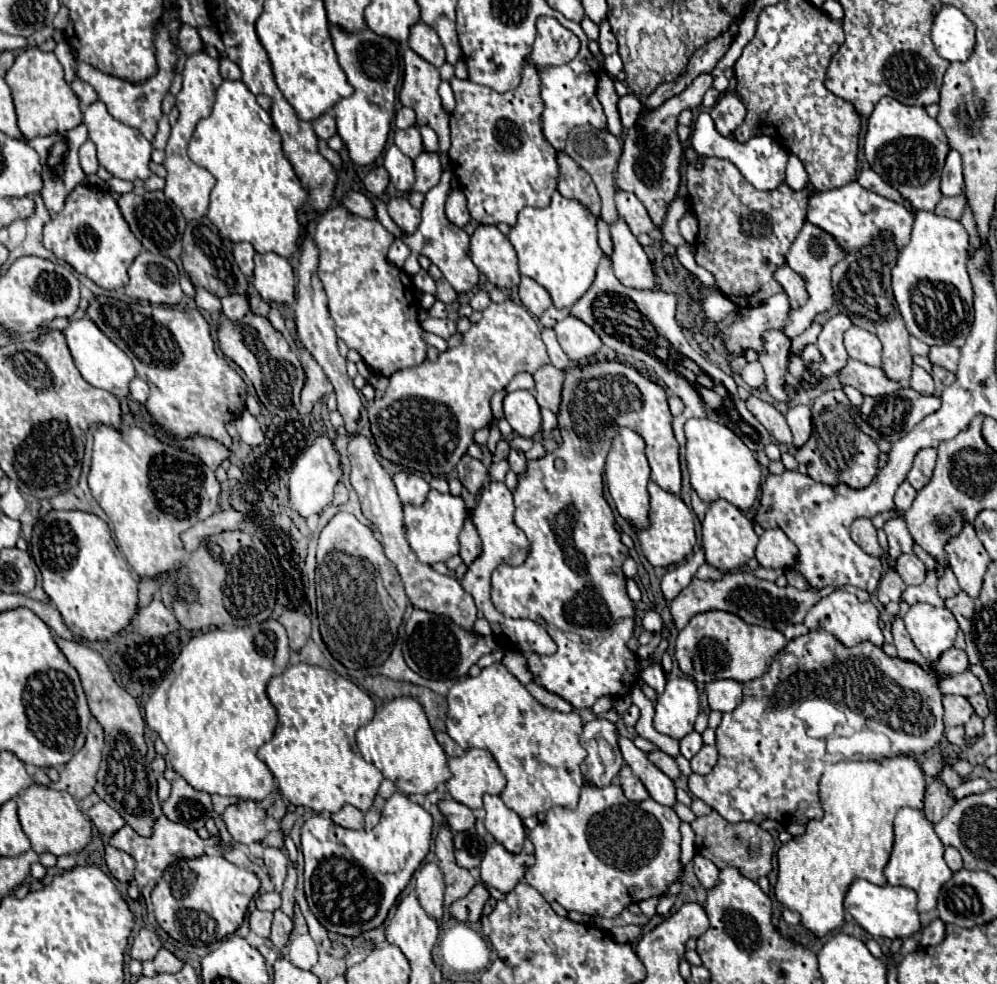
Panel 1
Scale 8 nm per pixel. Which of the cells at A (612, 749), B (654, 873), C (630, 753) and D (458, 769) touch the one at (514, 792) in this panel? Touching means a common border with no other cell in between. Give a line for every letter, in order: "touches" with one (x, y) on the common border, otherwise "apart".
A: touches (585, 755)
B: touches (569, 808)
C: apart
D: touches (495, 762)

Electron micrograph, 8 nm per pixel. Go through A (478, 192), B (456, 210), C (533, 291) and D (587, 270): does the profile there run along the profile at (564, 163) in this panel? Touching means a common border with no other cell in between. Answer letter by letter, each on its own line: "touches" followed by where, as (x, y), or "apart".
A: touches (558, 173)
B: apart
C: apart
D: touches (577, 202)

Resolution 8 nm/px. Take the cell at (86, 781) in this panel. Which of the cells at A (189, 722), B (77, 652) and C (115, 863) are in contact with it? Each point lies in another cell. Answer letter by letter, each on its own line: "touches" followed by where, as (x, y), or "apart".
A: apart
B: touches (102, 750)
C: apart

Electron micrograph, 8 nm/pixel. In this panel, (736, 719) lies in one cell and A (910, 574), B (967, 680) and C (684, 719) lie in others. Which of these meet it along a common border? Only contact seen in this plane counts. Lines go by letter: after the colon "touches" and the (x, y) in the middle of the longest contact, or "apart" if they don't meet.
A: apart
B: touches (944, 676)
C: apart

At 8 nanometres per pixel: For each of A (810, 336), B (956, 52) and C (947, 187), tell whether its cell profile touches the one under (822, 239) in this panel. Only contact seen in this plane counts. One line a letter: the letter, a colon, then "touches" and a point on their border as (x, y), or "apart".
A: touches (803, 331)
B: apart
C: apart

